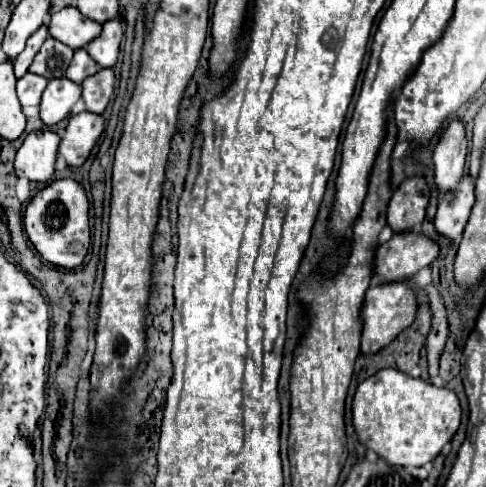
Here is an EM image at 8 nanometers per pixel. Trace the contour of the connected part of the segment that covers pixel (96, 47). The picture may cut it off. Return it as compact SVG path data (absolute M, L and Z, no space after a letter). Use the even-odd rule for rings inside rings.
M112 19L102 25L102 33L86 45L88 55L100 65L100 67L114 67L122 43L122 25L118 19Z

